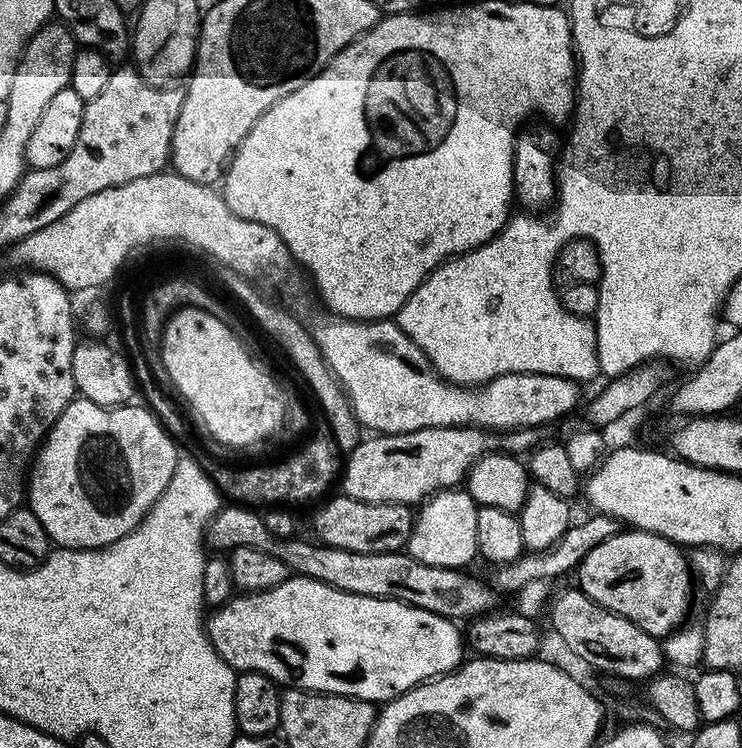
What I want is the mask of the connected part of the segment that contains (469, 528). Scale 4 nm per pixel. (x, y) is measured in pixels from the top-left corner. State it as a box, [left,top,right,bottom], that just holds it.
[408,490,478,569]

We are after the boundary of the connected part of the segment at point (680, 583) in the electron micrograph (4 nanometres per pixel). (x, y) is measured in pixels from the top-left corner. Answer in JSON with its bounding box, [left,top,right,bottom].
[578,530,694,638]

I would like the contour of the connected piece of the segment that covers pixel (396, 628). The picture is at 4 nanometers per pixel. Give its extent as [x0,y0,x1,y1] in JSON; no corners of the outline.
[206,575,466,702]

